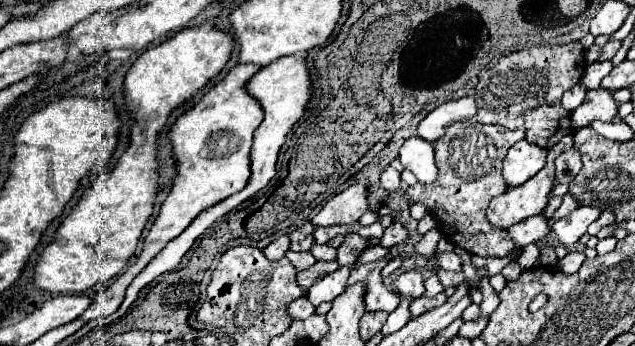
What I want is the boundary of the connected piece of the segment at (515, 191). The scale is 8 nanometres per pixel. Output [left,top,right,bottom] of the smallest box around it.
[487,133,573,229]

